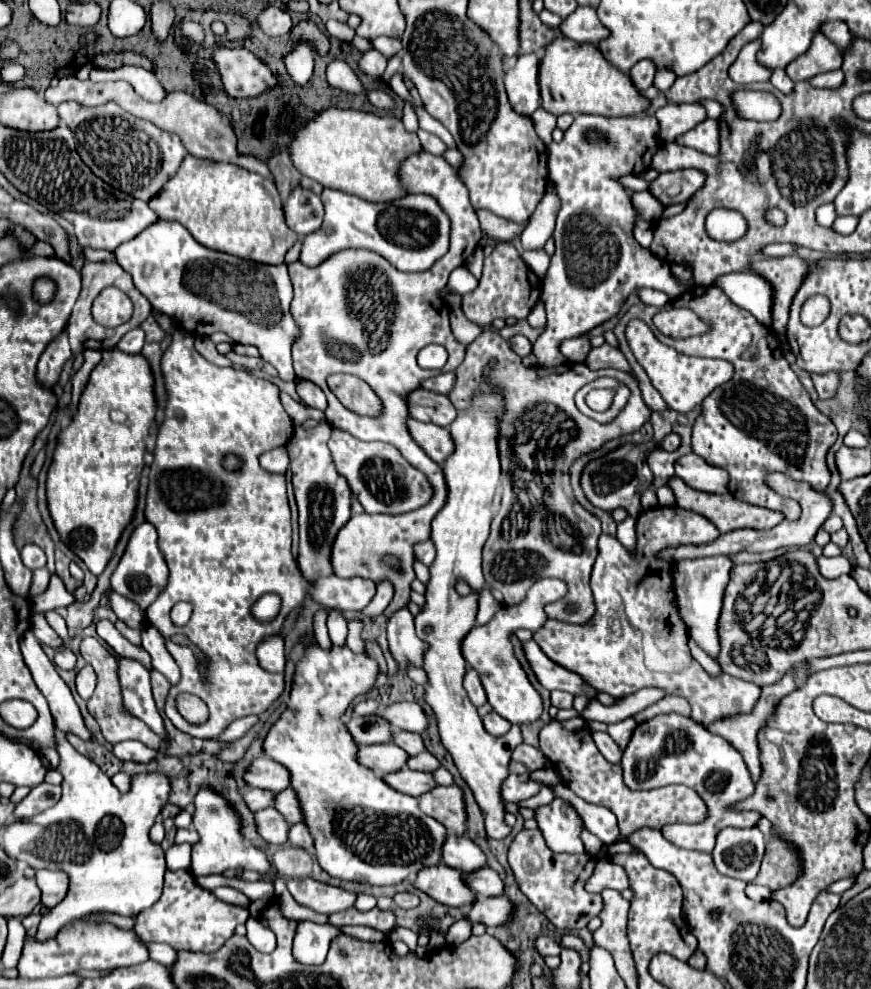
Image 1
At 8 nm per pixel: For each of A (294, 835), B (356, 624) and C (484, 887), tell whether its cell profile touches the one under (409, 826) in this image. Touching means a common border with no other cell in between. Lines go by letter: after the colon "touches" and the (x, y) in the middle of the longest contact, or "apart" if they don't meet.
A: touches (310, 835)
B: touches (353, 650)
C: apart

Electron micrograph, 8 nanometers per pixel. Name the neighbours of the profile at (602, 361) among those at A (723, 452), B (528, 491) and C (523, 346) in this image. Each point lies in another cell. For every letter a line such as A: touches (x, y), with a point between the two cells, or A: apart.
A: touches (627, 361)
B: touches (608, 367)
C: apart

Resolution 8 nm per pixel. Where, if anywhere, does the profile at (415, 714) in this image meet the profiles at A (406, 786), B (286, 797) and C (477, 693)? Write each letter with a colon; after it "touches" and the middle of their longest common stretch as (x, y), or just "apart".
A: apart
B: apart
C: apart

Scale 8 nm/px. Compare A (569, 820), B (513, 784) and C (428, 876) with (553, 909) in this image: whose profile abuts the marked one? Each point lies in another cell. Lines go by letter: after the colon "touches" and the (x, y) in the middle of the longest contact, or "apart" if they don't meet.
A: touches (553, 850)
B: apart
C: apart

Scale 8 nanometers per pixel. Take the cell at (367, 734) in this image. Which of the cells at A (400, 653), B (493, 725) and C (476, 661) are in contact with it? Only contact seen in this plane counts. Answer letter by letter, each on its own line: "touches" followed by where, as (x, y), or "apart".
A: apart
B: apart
C: apart

